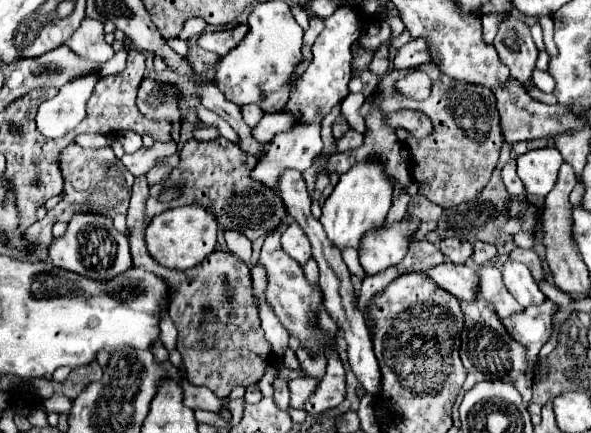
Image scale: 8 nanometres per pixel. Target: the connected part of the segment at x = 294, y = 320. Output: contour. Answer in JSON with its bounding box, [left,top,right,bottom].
[260,232,332,358]

